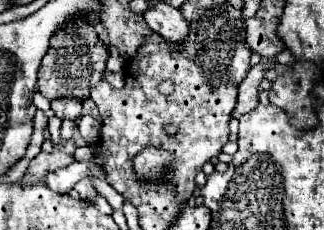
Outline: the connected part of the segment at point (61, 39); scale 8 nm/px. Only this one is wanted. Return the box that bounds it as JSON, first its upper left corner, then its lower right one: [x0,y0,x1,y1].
[36,20,110,102]

